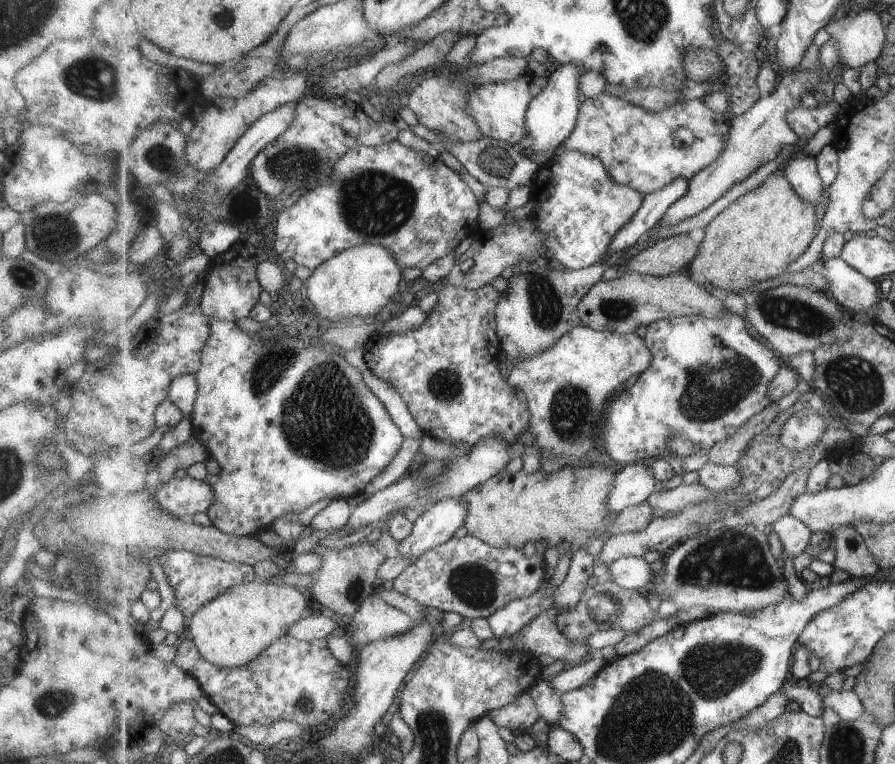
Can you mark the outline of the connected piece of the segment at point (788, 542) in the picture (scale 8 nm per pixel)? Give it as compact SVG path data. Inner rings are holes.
M793 515L782 516L781 520L775 522L773 530L779 536L785 557L795 558L806 552L814 537L811 528Z

